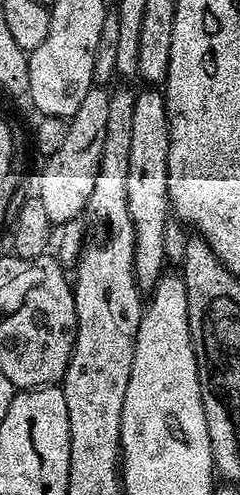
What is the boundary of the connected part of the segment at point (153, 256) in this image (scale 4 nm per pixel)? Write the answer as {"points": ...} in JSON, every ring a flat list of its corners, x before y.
{"points":[[143,89,135,97,133,105,133,130,129,149,129,178,125,191,129,201,129,213,135,230,135,280,140,292,155,290,155,283,164,274,165,225,169,222,169,121,167,120,167,96,159,89]]}

